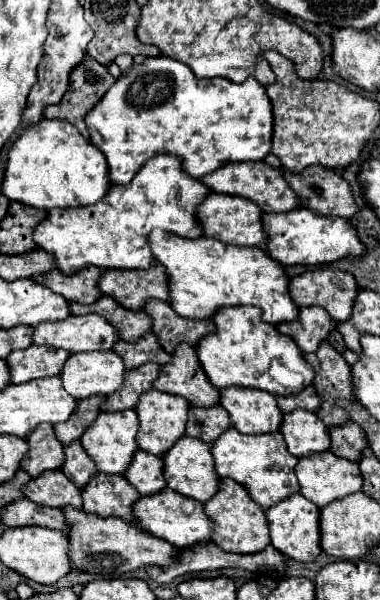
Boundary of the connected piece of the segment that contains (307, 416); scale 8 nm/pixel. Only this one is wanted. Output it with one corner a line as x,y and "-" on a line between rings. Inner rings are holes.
302,409
286,413
280,431
288,445
288,451
298,459
330,449
330,431
316,413

